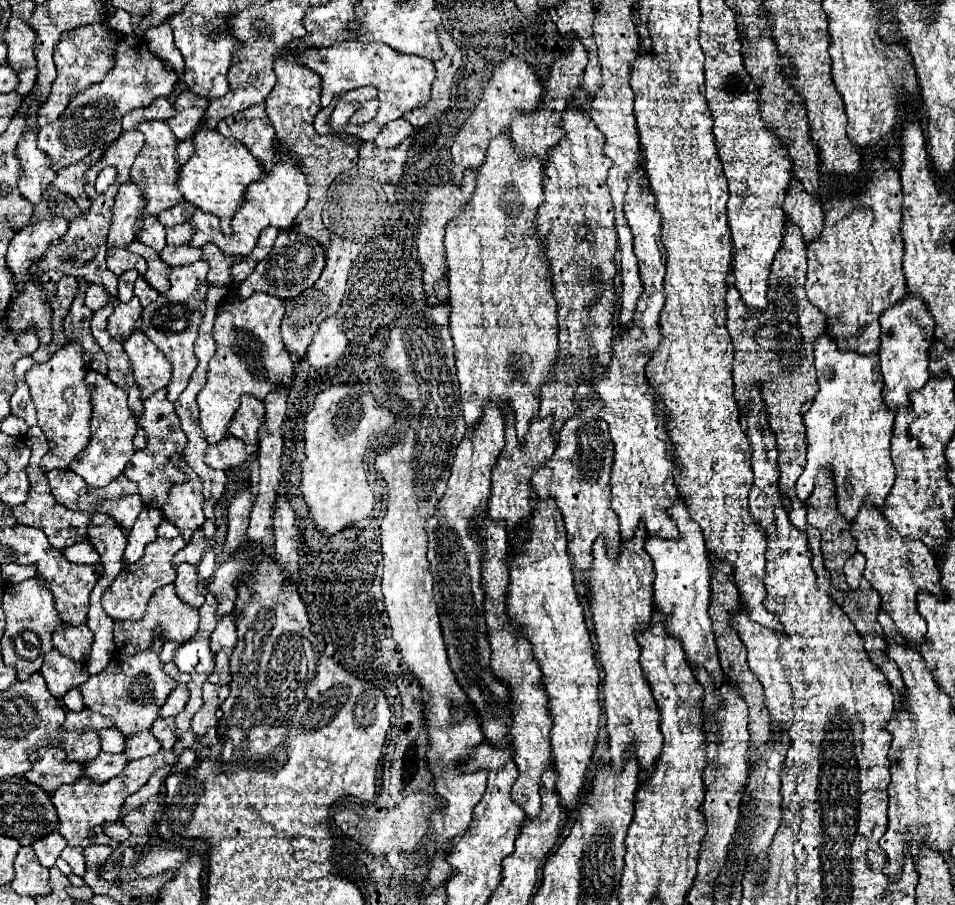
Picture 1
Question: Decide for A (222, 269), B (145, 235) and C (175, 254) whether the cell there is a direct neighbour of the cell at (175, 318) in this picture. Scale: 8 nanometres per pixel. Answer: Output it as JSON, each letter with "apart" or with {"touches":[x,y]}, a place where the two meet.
{"A":{"touches":[207,270]},"B":"apart","C":{"touches":[187,263]}}

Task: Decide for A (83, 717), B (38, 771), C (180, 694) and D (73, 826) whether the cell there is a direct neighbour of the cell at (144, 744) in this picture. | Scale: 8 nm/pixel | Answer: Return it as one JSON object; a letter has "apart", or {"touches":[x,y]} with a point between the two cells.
{"A":"apart","B":"apart","C":"apart","D":{"touches":[146,755]}}

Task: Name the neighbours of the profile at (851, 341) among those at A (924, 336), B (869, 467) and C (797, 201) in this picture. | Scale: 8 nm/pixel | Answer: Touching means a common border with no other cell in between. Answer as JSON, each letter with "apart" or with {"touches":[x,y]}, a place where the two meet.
{"A":{"touches":[880,318]},"B":{"touches":[847,351]},"C":{"touches":[822,226]}}

